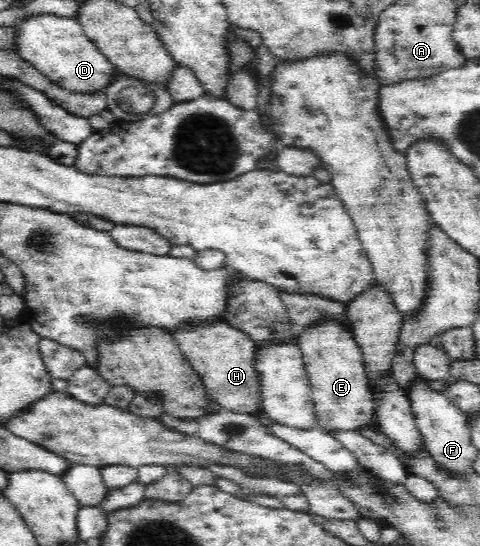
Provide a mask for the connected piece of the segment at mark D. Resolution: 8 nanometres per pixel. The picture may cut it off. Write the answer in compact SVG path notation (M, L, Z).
M43 16L17 27L17 30L21 33L21 49L17 53L51 83L71 95L106 96L109 87L119 78L118 69L85 34L83 24L75 19Z

